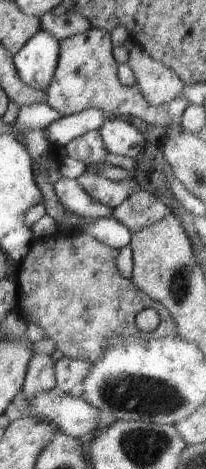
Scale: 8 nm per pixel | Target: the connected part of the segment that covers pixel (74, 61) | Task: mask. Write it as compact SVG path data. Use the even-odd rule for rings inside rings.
M90 27L89 30L63 36L59 39L57 68L51 84L47 87L47 104L61 116L71 116L81 111L102 110L111 117L137 118L139 121L155 126L178 128L182 124L183 114L189 105L185 97L175 97L163 106L151 106L137 86L123 86L117 78L118 62L113 56L114 44L110 33L103 28Z

